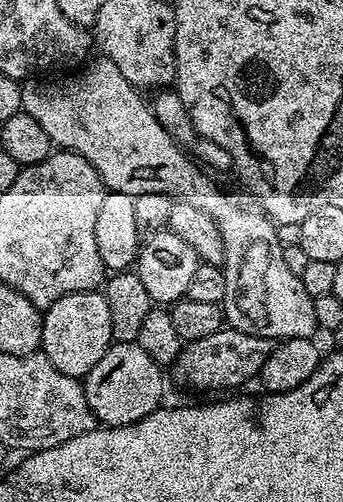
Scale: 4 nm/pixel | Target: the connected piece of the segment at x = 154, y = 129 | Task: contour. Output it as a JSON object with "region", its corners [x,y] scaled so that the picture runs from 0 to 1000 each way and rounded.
{"region":[[[297,112],[280,114],[283,120],[257,122],[245,135],[227,137],[224,141],[198,145],[187,151],[149,151],[140,155],[96,155],[76,161],[64,173],[64,221],[90,229],[96,239],[108,241],[108,247],[120,255],[131,257],[131,267],[143,271],[149,283],[175,297],[190,297],[201,301],[224,301],[236,311],[245,311],[248,319],[268,327],[274,339],[286,343],[294,351],[303,373],[318,382],[362,382],[367,388],[420,388],[426,382],[452,382],[458,386],[493,388],[501,396],[513,400],[534,400],[545,406],[563,410],[563,414],[577,414],[586,422],[606,426],[621,442],[633,446],[633,454],[644,460],[644,474],[656,484],[656,518],[647,526],[650,548],[656,550],[656,590],[647,598],[650,631],[659,647],[697,661],[711,661],[714,665],[732,665],[749,671],[767,671],[787,679],[819,677],[831,673],[854,675],[915,675],[918,665],[927,663],[927,645],[921,622],[913,616],[915,596],[901,590],[898,582],[889,580],[889,570],[880,566],[869,546],[845,540],[840,532],[831,530],[831,514],[825,502],[825,490],[816,480],[808,478],[808,466],[802,452],[805,448],[790,442],[778,430],[761,422],[738,418],[738,422],[697,410],[662,384],[650,382],[630,367],[592,343],[586,343],[525,299],[525,289],[501,273],[496,265],[481,255],[469,253],[466,243],[458,239],[455,231],[437,219],[437,209],[414,195],[420,195],[408,181],[402,181],[394,171],[376,167],[376,159],[356,149],[341,137],[341,127],[329,125],[315,116]]]}

